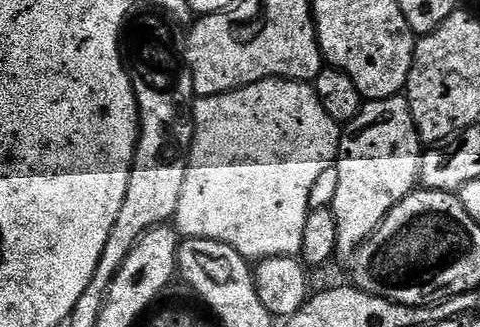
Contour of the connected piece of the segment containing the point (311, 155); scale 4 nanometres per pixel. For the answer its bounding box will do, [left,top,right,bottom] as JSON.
[176,77,340,259]

